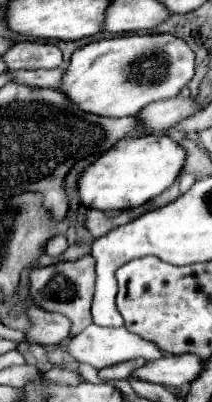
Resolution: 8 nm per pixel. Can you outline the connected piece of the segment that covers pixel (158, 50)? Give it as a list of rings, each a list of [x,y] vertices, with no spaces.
[[[129,34],[111,40],[97,40],[73,52],[59,92],[81,112],[95,116],[135,116],[145,104],[177,96],[193,78],[195,54],[175,36]]]

